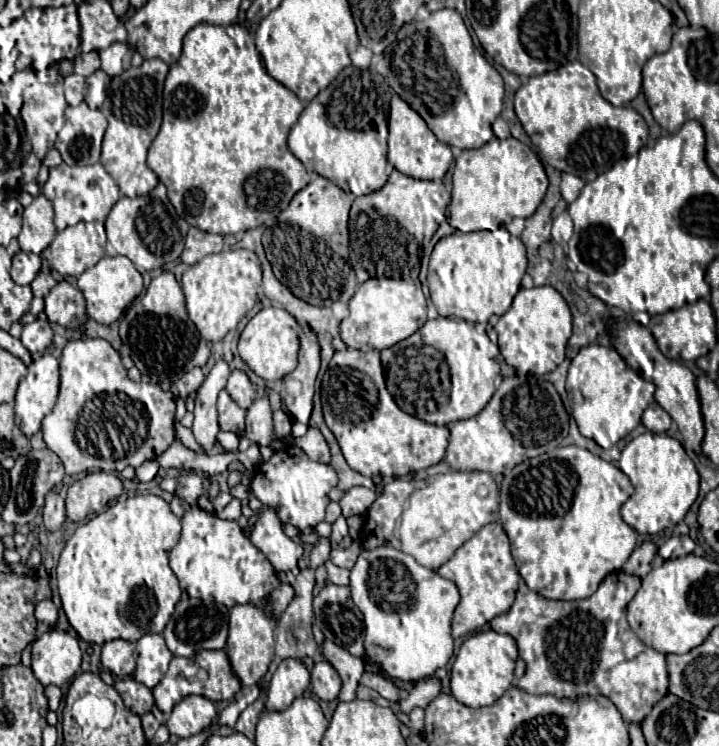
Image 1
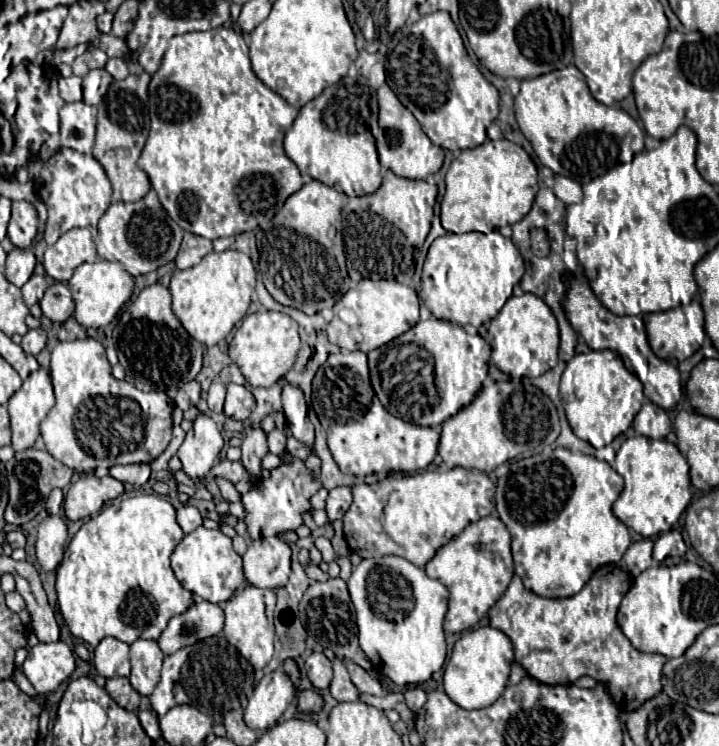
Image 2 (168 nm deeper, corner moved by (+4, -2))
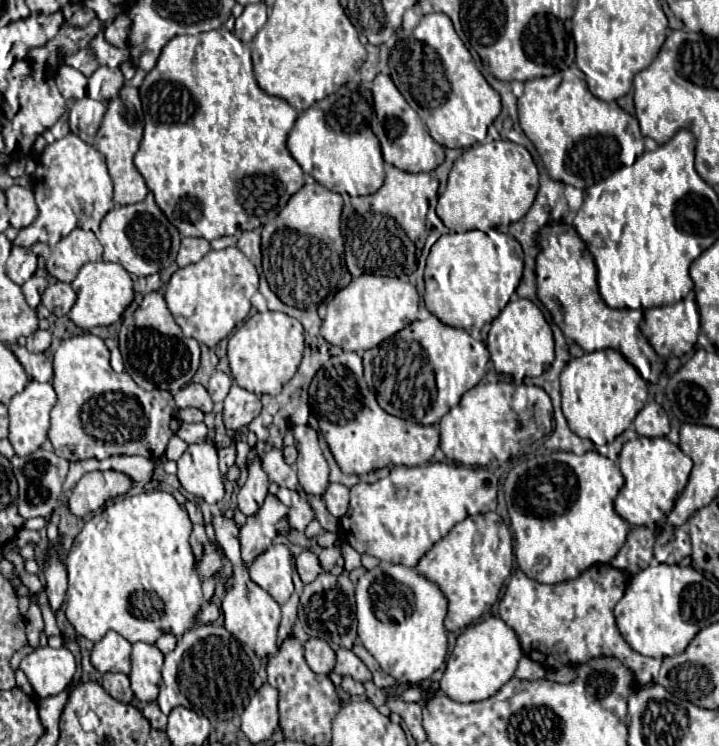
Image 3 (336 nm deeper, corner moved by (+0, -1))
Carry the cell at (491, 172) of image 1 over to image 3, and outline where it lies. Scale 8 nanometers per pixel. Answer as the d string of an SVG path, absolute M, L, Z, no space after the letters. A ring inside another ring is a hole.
M510 140L476 144L454 162L446 192L438 198L436 214L450 232L482 230L520 220L534 204L538 192L538 168L524 146Z

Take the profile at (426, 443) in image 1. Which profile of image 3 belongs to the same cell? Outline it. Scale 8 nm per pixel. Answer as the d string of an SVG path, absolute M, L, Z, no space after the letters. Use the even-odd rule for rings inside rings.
M340 354L340 358L330 358L316 372L310 384L310 408L312 408L312 414L318 418L320 430L344 474L364 476L370 470L378 470L386 466L422 466L432 460L439 446L440 434L437 425L426 426L410 420L402 420L402 418L390 416L378 406L376 396L366 386L360 354Z

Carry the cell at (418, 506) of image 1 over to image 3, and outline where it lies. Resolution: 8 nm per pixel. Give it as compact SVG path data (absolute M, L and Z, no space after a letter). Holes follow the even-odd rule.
M428 462L416 468L394 466L390 474L374 484L358 482L350 488L350 508L340 518L346 542L360 554L370 554L382 562L416 566L418 560L440 540L444 538L458 522L468 516L496 510L496 492L498 478L484 468L466 468L448 462Z

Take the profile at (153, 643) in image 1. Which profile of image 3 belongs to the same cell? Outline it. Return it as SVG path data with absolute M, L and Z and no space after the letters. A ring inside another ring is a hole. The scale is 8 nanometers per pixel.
M134 642L132 644L132 692L140 702L152 702L158 696L162 684L162 662L164 654L156 644Z

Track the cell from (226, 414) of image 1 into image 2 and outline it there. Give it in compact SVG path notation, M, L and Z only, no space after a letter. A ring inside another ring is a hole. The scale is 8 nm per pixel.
M214 381L206 393L206 401L208 401L208 407L210 411L214 413L222 413L222 407L224 407L224 395L226 395L226 385L220 383L220 381Z

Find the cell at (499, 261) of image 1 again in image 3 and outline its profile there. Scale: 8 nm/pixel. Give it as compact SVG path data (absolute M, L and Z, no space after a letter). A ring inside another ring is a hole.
M496 229L488 233L470 230L464 234L440 236L430 250L424 272L426 308L442 324L464 330L470 330L474 324L482 328L486 322L492 322L512 298L522 278L522 270L522 246L512 236Z

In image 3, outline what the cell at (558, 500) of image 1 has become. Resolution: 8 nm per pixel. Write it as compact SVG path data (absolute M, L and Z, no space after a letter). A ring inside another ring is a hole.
M546 452L542 456L518 462L504 480L504 500L512 530L516 536L514 552L520 570L542 584L560 584L580 578L592 564L610 562L624 546L630 532L630 524L616 516L612 508L618 490L624 486L620 468L598 452L586 452L582 456L572 452Z

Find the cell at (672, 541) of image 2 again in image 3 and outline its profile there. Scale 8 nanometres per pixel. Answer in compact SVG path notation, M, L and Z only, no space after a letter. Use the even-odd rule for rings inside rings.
M681 528L663 530L653 547L654 558L659 563L676 564L691 555L689 535Z

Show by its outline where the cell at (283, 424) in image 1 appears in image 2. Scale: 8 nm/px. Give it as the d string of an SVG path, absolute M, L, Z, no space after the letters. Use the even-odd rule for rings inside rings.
M274 429L270 435L268 435L268 449L270 453L274 455L282 455L284 449L286 449L286 435L282 433L282 429Z

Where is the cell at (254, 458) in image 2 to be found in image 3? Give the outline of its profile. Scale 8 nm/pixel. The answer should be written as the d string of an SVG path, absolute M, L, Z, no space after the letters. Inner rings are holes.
M254 458L248 466L248 480L238 492L238 510L244 512L246 516L256 512L256 508L260 508L264 496L268 494L268 484L270 480L262 470L262 460Z

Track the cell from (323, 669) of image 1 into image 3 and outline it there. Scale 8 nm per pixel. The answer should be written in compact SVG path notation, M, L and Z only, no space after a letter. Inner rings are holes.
M310 638L304 644L304 658L316 674L330 674L336 666L334 650L320 638Z

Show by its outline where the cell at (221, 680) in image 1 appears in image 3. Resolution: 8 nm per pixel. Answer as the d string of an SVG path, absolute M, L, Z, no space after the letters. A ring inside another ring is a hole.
M198 624L178 640L174 652L166 654L162 688L156 702L164 714L170 714L176 706L184 706L208 716L212 722L234 720L244 712L250 694L258 688L258 670L260 658L248 646L240 644L224 626Z

